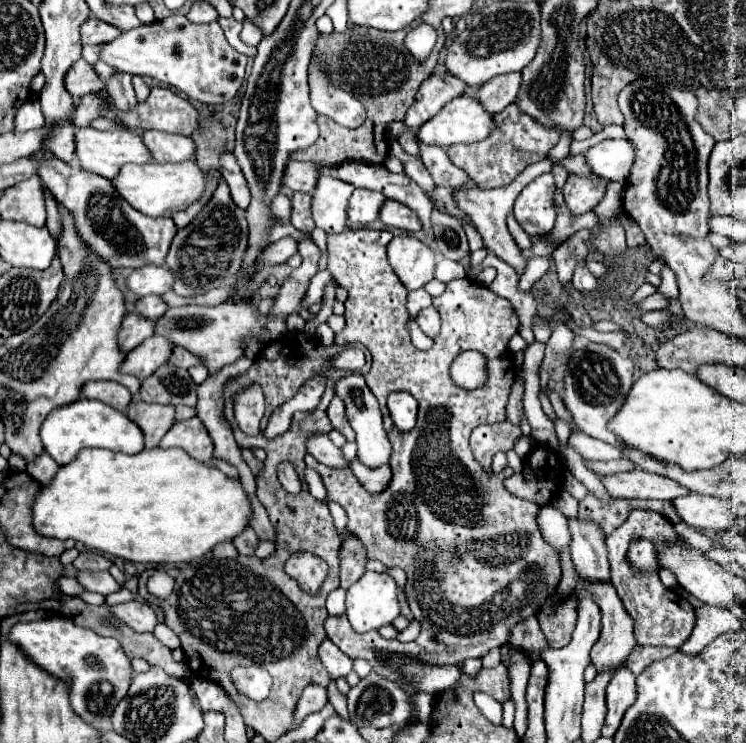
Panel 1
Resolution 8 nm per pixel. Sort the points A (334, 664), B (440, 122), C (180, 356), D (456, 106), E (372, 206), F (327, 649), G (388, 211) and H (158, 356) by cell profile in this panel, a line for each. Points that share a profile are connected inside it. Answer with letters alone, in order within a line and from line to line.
A F
B D
C
E
G
H

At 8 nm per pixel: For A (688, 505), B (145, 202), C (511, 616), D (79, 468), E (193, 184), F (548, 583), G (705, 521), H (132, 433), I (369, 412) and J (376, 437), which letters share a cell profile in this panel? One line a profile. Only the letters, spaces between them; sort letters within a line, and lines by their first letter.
A G
B E
C F
D
H
I J

